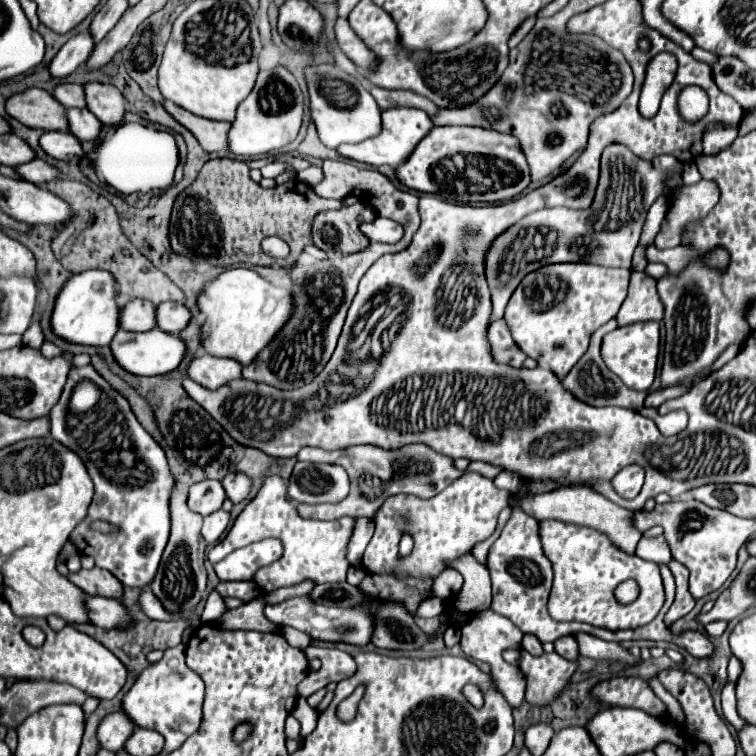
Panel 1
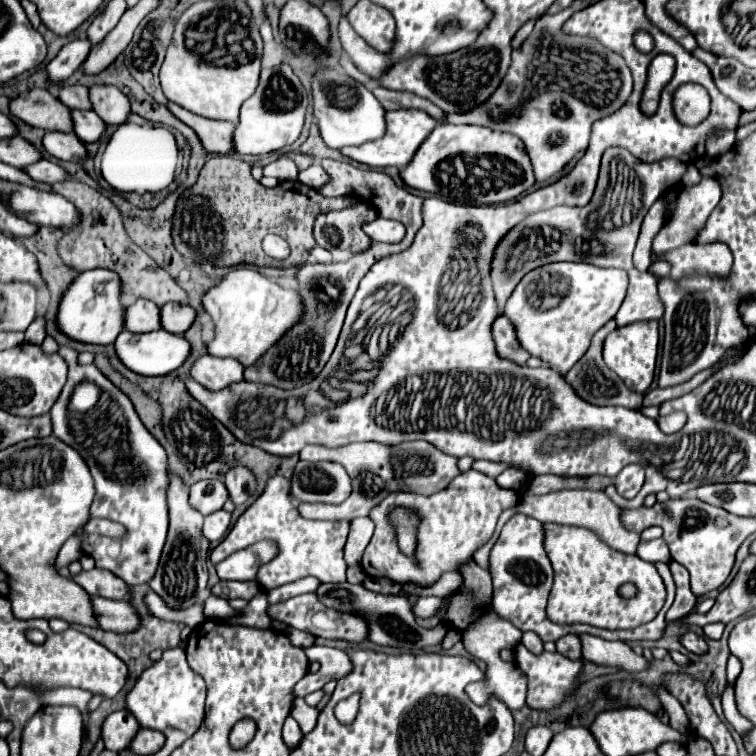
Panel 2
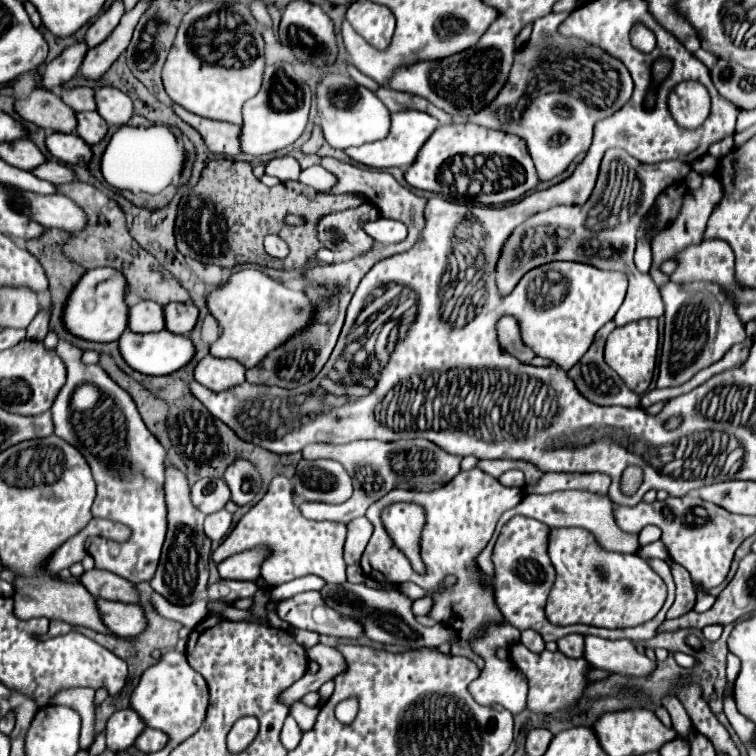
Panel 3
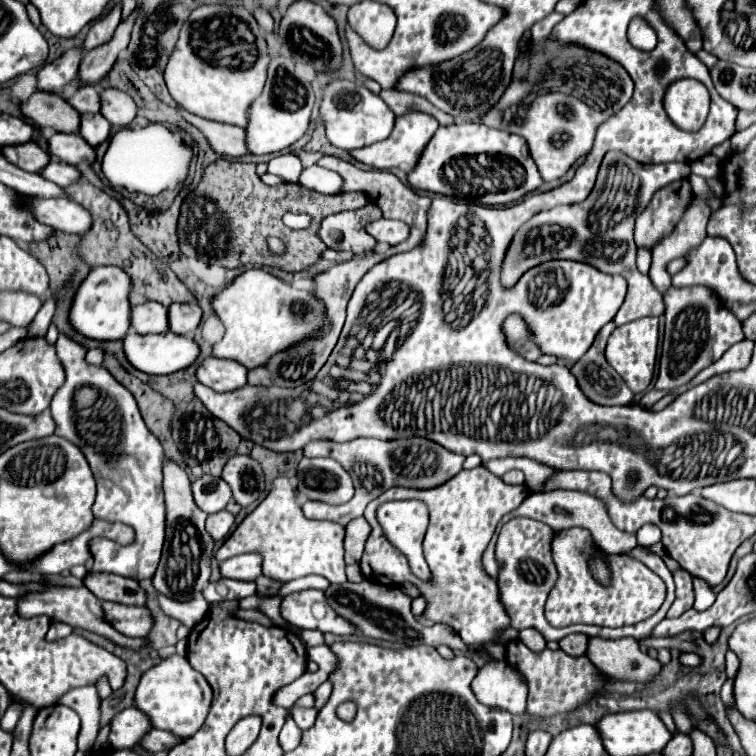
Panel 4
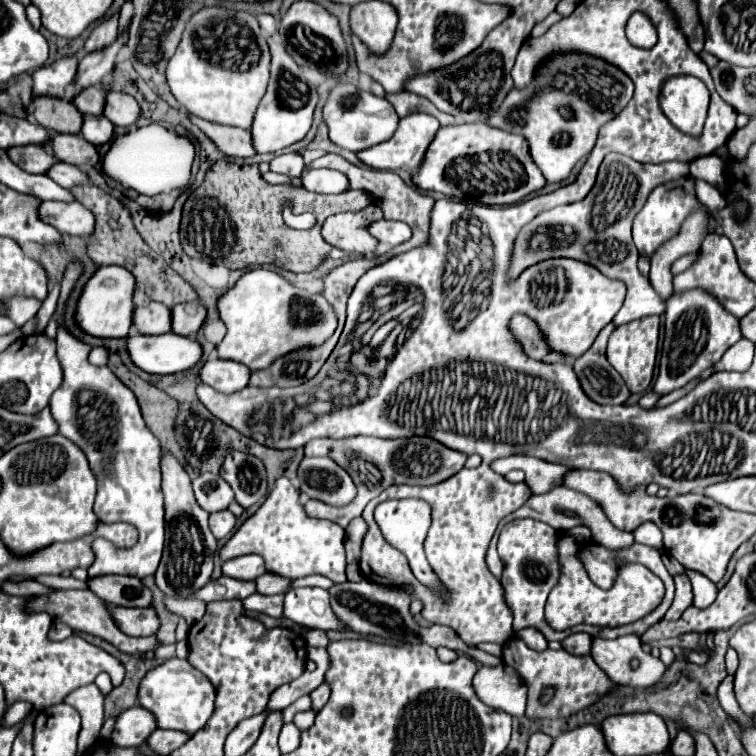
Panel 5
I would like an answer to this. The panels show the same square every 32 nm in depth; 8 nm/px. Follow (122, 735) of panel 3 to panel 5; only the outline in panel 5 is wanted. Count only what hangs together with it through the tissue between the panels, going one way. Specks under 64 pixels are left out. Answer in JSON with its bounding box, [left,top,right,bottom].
[110,706,156,746]

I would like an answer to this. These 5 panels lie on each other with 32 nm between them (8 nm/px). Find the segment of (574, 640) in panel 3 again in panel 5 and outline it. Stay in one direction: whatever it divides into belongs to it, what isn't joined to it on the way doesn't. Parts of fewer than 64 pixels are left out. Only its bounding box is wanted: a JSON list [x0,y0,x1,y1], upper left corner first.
[562,634,592,656]

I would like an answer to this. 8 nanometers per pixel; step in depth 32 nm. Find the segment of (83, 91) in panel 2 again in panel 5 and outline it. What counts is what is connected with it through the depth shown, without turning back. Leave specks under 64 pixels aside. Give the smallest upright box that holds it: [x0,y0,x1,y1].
[74,86,108,116]

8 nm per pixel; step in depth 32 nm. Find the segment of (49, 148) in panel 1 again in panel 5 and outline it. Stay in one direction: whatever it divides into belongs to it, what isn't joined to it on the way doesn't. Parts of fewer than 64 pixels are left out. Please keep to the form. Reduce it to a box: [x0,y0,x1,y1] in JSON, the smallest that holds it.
[50,134,100,166]

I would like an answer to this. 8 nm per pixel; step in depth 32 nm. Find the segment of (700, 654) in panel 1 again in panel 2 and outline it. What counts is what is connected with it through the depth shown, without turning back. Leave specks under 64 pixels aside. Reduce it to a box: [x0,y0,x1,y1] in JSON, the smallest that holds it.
[682,632,706,654]

